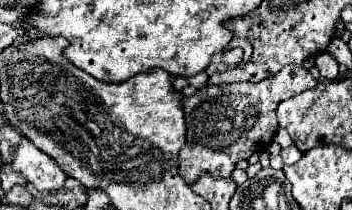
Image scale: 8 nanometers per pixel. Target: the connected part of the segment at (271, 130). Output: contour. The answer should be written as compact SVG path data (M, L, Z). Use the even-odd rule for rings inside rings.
M286 65L274 77L260 83L230 83L208 85L198 89L192 97L182 99L186 115L186 147L178 157L178 173L192 183L202 171L214 177L230 177L236 161L248 159L252 153L262 153L274 139L278 129L276 107L280 101L290 99L306 89L316 87L316 79L302 65Z

